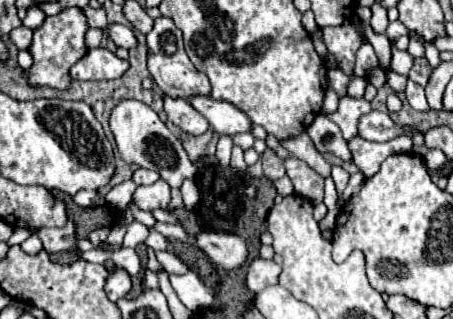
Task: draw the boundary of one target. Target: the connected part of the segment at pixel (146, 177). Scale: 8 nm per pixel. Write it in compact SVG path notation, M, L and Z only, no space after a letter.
M138 168L136 172L134 172L134 182L138 184L138 186L142 186L142 184L152 184L152 182L156 182L160 176L156 174L156 172L150 172L150 170L144 170L144 168Z

